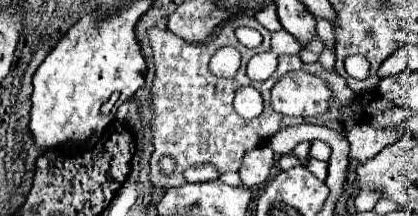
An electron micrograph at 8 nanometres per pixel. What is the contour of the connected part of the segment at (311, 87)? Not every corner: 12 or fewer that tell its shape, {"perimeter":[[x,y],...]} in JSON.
{"perimeter":[[306,71],[272,86],[272,108],[284,116],[320,116],[334,98]]}

